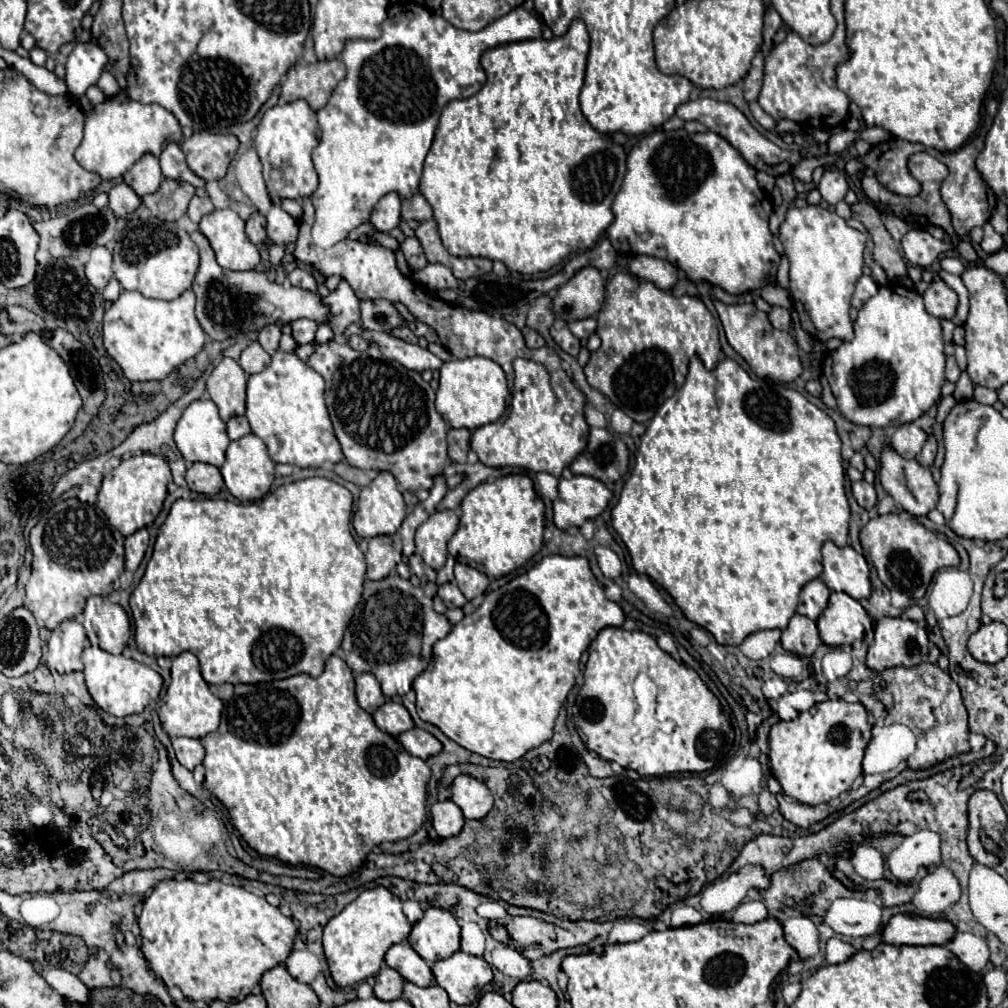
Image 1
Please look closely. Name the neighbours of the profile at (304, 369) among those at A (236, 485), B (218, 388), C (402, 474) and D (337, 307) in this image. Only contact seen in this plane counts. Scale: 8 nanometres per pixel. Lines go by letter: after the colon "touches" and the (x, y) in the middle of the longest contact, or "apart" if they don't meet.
A: touches (265, 446)
B: touches (245, 394)
C: touches (327, 407)
D: apart

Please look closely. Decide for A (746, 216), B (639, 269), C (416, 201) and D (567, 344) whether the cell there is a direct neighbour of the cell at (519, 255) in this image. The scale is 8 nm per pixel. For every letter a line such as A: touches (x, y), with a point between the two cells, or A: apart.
A: touches (616, 195)
B: apart
C: touches (428, 203)
D: apart

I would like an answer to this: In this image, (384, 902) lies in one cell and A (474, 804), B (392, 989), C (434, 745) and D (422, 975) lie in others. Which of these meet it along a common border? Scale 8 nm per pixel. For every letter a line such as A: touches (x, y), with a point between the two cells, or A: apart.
A: apart
B: touches (379, 971)
C: apart
D: touches (390, 947)

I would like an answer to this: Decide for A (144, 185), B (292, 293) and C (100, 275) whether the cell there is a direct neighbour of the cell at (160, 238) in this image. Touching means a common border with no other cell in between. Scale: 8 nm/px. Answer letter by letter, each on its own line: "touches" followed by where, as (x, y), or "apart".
A: apart
B: touches (199, 256)
C: touches (112, 262)

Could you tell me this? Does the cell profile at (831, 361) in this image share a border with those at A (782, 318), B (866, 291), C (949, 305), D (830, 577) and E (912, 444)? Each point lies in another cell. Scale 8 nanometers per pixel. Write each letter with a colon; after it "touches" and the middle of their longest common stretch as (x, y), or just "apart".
A: apart
B: touches (869, 299)
C: touches (927, 311)
D: apart
E: touches (907, 423)

